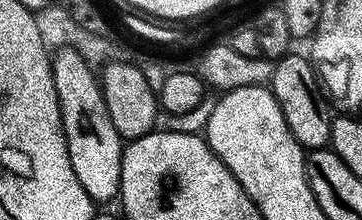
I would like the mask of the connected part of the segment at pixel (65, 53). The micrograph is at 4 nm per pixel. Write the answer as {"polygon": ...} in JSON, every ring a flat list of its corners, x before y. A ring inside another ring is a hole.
{"polygon":[[70,47,56,49,52,53,51,63,71,170,75,170,75,178,79,178,95,202,116,201,121,190,123,141,119,130,115,130,111,123,111,114,107,114,98,73,93,66,87,64,83,55]]}

